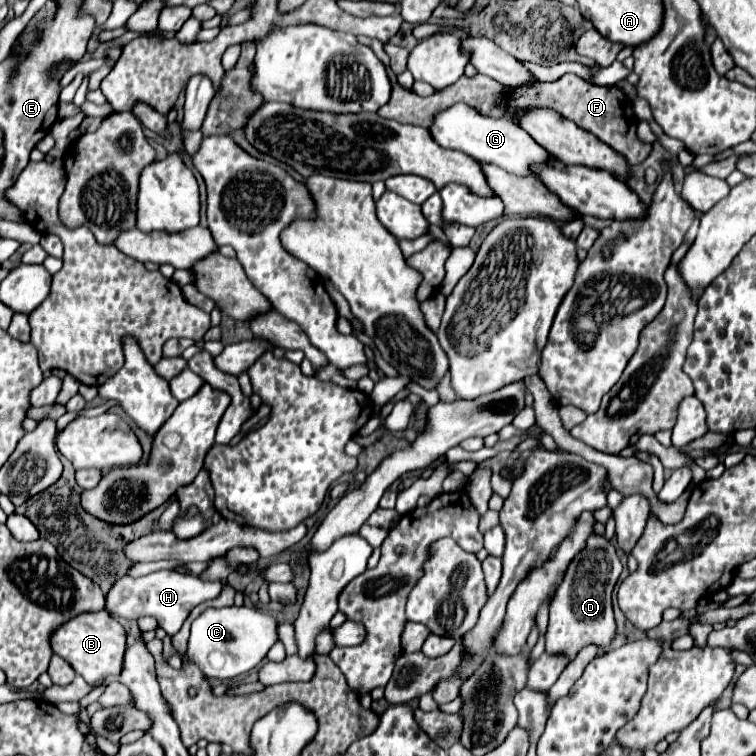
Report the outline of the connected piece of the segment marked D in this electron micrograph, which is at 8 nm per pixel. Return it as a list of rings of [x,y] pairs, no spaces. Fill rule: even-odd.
[[[591,533],[587,539],[587,545],[583,551],[611,551],[611,571],[609,565],[603,569],[601,565],[595,565],[589,569],[589,561],[585,561],[585,553],[579,553],[565,571],[565,577],[555,593],[555,599],[551,603],[549,613],[549,627],[547,627],[547,651],[549,653],[565,653],[573,659],[577,651],[585,643],[597,643],[597,647],[607,647],[615,637],[615,619],[611,609],[611,593],[613,587],[621,575],[621,561],[617,557],[615,547],[607,541],[605,535]]]

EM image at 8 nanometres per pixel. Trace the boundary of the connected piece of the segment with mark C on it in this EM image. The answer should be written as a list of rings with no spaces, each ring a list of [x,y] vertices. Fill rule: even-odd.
[[[233,605],[223,609],[207,609],[195,619],[191,627],[187,653],[189,659],[193,659],[207,677],[233,679],[257,667],[277,641],[279,641],[279,633],[277,633],[275,617],[261,613],[253,607]]]

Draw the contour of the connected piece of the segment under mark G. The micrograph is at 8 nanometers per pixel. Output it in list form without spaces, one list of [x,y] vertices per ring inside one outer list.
[[[455,103],[449,109],[433,115],[429,133],[433,141],[441,147],[463,151],[481,163],[497,163],[499,167],[505,167],[509,173],[515,175],[533,175],[529,171],[529,163],[545,163],[545,159],[549,159],[549,153],[541,149],[541,145],[537,145],[533,139],[529,139],[529,135],[525,135],[521,127],[507,119],[481,115],[473,107],[467,107],[465,103]]]

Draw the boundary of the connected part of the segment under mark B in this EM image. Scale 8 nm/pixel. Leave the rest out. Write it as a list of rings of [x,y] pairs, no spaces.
[[[105,609],[81,613],[51,633],[53,653],[65,659],[77,675],[87,683],[97,683],[101,677],[115,677],[121,671],[121,659],[125,653],[125,629]]]

